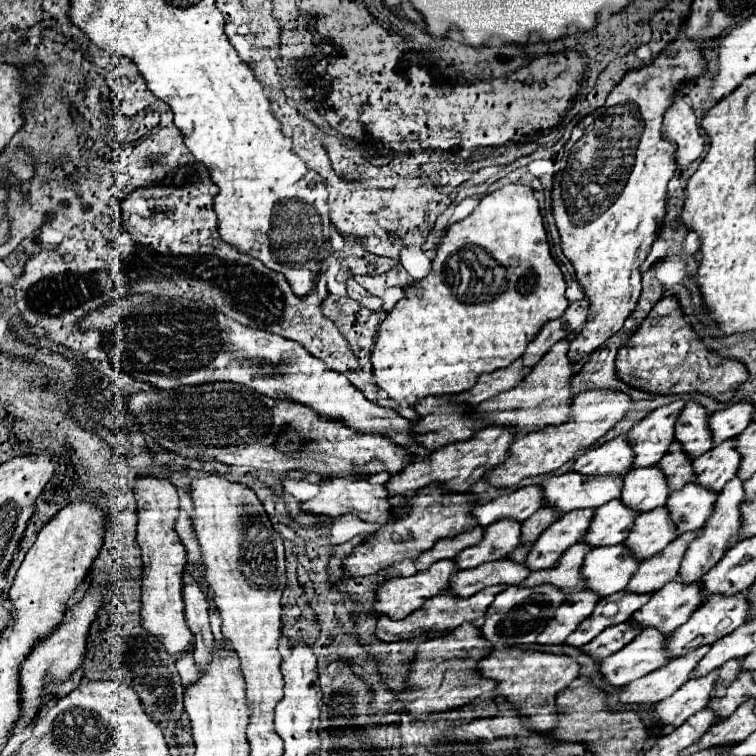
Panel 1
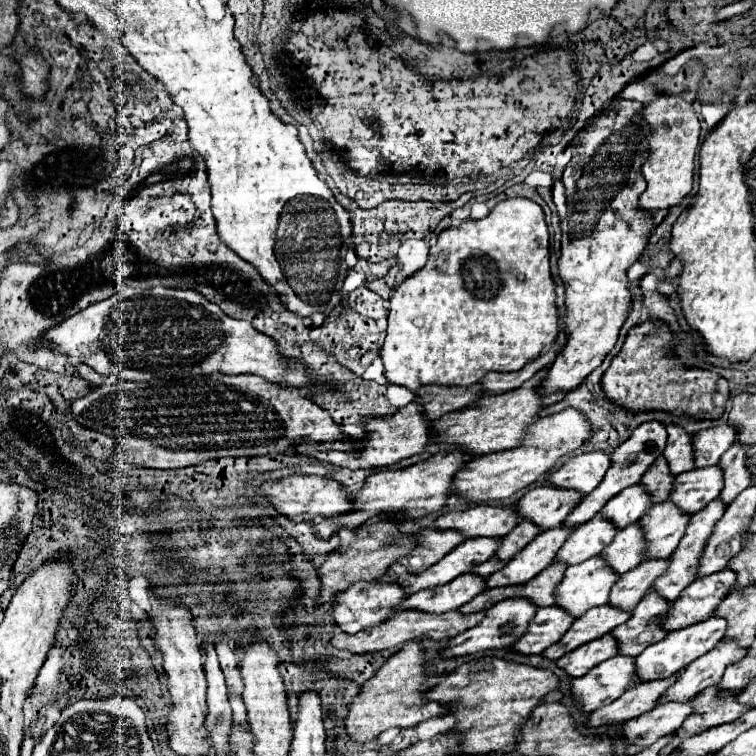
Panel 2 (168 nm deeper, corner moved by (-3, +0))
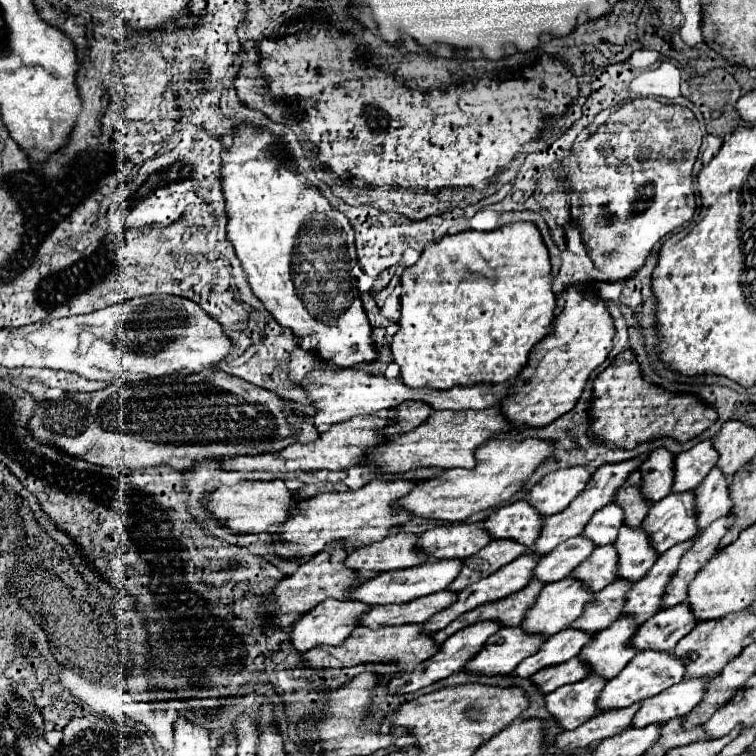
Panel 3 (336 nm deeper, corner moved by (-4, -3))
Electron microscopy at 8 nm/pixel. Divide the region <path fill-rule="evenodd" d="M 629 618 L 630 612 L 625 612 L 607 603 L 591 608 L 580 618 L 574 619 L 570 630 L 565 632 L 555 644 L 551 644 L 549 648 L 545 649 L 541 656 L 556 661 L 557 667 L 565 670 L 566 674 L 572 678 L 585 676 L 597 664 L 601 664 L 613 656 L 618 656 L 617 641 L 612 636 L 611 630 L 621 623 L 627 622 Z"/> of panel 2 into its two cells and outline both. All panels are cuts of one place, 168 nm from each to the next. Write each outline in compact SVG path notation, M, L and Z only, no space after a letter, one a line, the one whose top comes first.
M605 605L591 608L580 618L574 619L570 630L565 632L561 639L545 649L541 656L551 661L557 661L563 655L572 652L587 642L597 640L621 623L627 622L630 612L625 612L617 607Z
M612 633L605 634L597 640L587 642L579 648L572 650L563 657L558 658L556 665L565 670L568 676L577 678L585 676L589 670L595 668L613 656L618 656L617 641Z

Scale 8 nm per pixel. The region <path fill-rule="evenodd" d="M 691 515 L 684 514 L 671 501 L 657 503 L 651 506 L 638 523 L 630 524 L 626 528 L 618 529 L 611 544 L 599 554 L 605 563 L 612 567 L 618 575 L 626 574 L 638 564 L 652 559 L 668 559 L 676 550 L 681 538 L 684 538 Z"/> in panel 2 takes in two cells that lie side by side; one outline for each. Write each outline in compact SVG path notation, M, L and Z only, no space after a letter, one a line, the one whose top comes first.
M671 501L651 506L639 521L647 536L646 560L670 558L684 538L689 519L691 515L679 511Z
M640 523L630 524L618 529L611 544L599 554L605 563L612 567L618 575L626 574L638 564L644 562L647 556L647 536Z

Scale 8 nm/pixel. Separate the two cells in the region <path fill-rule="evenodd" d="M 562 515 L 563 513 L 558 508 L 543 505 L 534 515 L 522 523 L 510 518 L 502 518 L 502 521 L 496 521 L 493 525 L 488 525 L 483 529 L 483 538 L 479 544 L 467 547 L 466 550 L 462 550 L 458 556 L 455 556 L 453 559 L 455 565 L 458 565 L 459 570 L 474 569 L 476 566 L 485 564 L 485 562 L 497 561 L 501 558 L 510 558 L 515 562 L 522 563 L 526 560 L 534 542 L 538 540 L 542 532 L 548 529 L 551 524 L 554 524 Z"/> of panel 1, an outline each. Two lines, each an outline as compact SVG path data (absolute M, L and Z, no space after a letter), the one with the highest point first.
M543 505L539 508L528 520L522 522L520 544L507 558L519 563L524 562L532 546L534 546L534 542L538 540L542 532L548 529L551 524L554 524L562 515L561 510L554 506Z
M502 518L483 529L479 544L467 547L453 559L459 570L474 569L485 562L507 558L520 544L522 523Z

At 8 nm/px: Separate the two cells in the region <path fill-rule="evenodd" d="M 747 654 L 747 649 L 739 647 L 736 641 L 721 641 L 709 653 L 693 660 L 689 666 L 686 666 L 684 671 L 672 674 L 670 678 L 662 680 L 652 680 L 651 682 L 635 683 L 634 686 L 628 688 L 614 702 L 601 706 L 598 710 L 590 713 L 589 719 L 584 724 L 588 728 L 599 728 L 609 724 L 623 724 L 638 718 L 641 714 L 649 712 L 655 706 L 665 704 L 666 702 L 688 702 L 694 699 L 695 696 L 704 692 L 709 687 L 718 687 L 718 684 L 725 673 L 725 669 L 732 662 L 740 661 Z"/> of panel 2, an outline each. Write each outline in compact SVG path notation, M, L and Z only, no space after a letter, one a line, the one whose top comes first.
M736 641L719 642L709 653L685 667L677 681L659 697L658 705L670 701L688 702L709 687L718 687L727 666L740 661L745 654L747 649L739 647Z
M682 671L672 674L670 678L635 683L614 702L591 712L584 726L599 728L609 724L623 724L653 710L655 706L658 706L659 697L677 681L681 674Z

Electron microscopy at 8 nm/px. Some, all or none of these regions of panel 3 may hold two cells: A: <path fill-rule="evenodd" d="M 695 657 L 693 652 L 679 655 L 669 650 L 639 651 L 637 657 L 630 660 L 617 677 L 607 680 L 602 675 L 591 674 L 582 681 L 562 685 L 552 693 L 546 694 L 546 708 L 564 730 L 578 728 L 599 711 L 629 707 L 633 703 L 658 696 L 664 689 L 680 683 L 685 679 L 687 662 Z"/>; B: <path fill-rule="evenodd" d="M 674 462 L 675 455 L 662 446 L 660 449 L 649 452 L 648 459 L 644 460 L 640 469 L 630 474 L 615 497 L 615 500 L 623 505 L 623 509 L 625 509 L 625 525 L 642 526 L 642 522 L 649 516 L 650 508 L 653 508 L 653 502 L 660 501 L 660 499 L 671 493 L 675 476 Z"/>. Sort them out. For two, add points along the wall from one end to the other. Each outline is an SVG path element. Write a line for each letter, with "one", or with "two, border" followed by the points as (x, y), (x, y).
A: two, border (607, 680), (597, 696), (597, 708), (599, 710)
B: two, border (640, 469), (642, 489), (653, 501)

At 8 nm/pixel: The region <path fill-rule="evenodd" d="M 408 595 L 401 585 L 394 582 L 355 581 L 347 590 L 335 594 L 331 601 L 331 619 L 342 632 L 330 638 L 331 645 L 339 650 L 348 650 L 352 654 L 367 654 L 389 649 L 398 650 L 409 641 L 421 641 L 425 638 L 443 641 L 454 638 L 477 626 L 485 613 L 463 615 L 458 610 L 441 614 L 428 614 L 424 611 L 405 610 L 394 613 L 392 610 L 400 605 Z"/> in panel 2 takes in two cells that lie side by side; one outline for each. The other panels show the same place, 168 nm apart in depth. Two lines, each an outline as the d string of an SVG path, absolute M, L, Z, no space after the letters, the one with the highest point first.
M355 581L347 590L335 594L331 601L331 619L335 626L339 626L342 632L349 635L357 634L365 628L377 626L386 618L393 615L393 609L400 605L408 595L405 594L401 585L394 582L380 583L380 581L366 582Z
M405 610L393 613L389 618L386 618L381 624L365 630L357 632L357 634L349 635L346 632L339 632L330 638L331 645L339 650L348 650L352 654L367 654L389 649L398 650L404 643L409 641L421 641L425 638L431 640L443 641L454 638L477 626L485 616L484 612L463 615L458 610L452 612L445 612L441 614L428 614L424 611Z

